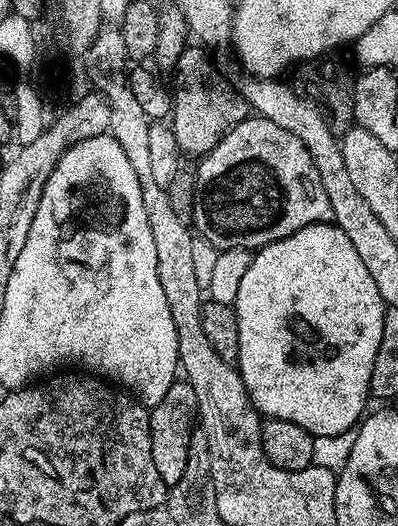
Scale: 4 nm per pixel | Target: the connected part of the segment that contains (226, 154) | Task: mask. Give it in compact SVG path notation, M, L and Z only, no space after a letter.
M248 115L246 120L228 129L217 146L204 154L195 168L195 205L190 223L202 239L220 250L232 246L258 250L310 224L328 223L332 217L334 212L329 194L321 184L321 174L305 142L297 134L282 129L261 115Z

